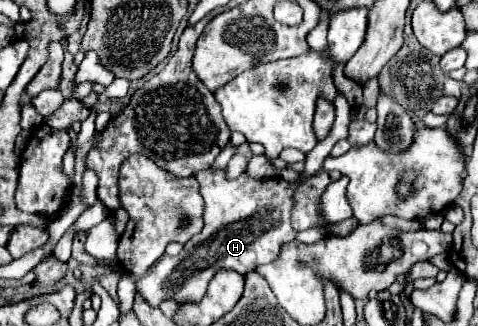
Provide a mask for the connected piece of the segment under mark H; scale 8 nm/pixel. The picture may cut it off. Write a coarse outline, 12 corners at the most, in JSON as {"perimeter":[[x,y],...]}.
{"perimeter":[[198,172],[204,228],[136,292],[198,304],[210,278],[274,262],[290,226],[286,180]]}

